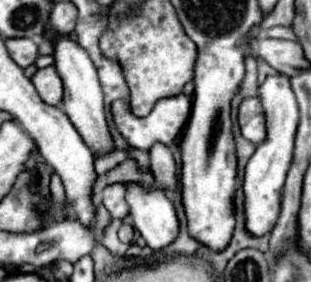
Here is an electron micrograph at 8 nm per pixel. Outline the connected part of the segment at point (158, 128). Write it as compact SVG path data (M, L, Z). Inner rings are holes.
M184 93L164 97L164 111L152 111L146 117L134 117L122 101L112 103L112 115L118 131L130 143L130 147L148 151L154 143L174 145L176 135L188 121L190 97Z

